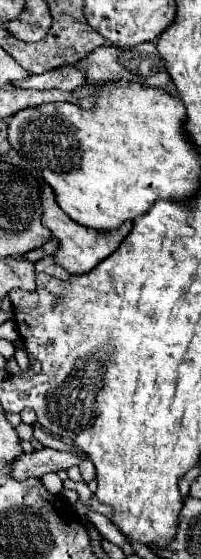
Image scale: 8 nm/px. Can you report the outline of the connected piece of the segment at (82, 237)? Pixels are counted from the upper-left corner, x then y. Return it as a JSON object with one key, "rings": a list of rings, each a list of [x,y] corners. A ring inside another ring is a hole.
{"rings":[[[41,181],[41,203],[43,203],[43,225],[51,229],[53,237],[59,239],[59,251],[55,253],[55,261],[65,267],[71,275],[85,275],[89,273],[93,267],[97,267],[101,261],[105,261],[119,245],[121,241],[131,233],[133,229],[133,223],[127,221],[125,225],[121,225],[117,231],[95,231],[95,229],[89,229],[89,227],[83,227],[79,223],[73,223],[73,219],[69,219],[69,215],[65,215],[61,211],[61,207],[57,207],[57,201],[55,201],[55,195],[53,195],[53,189]]]}

